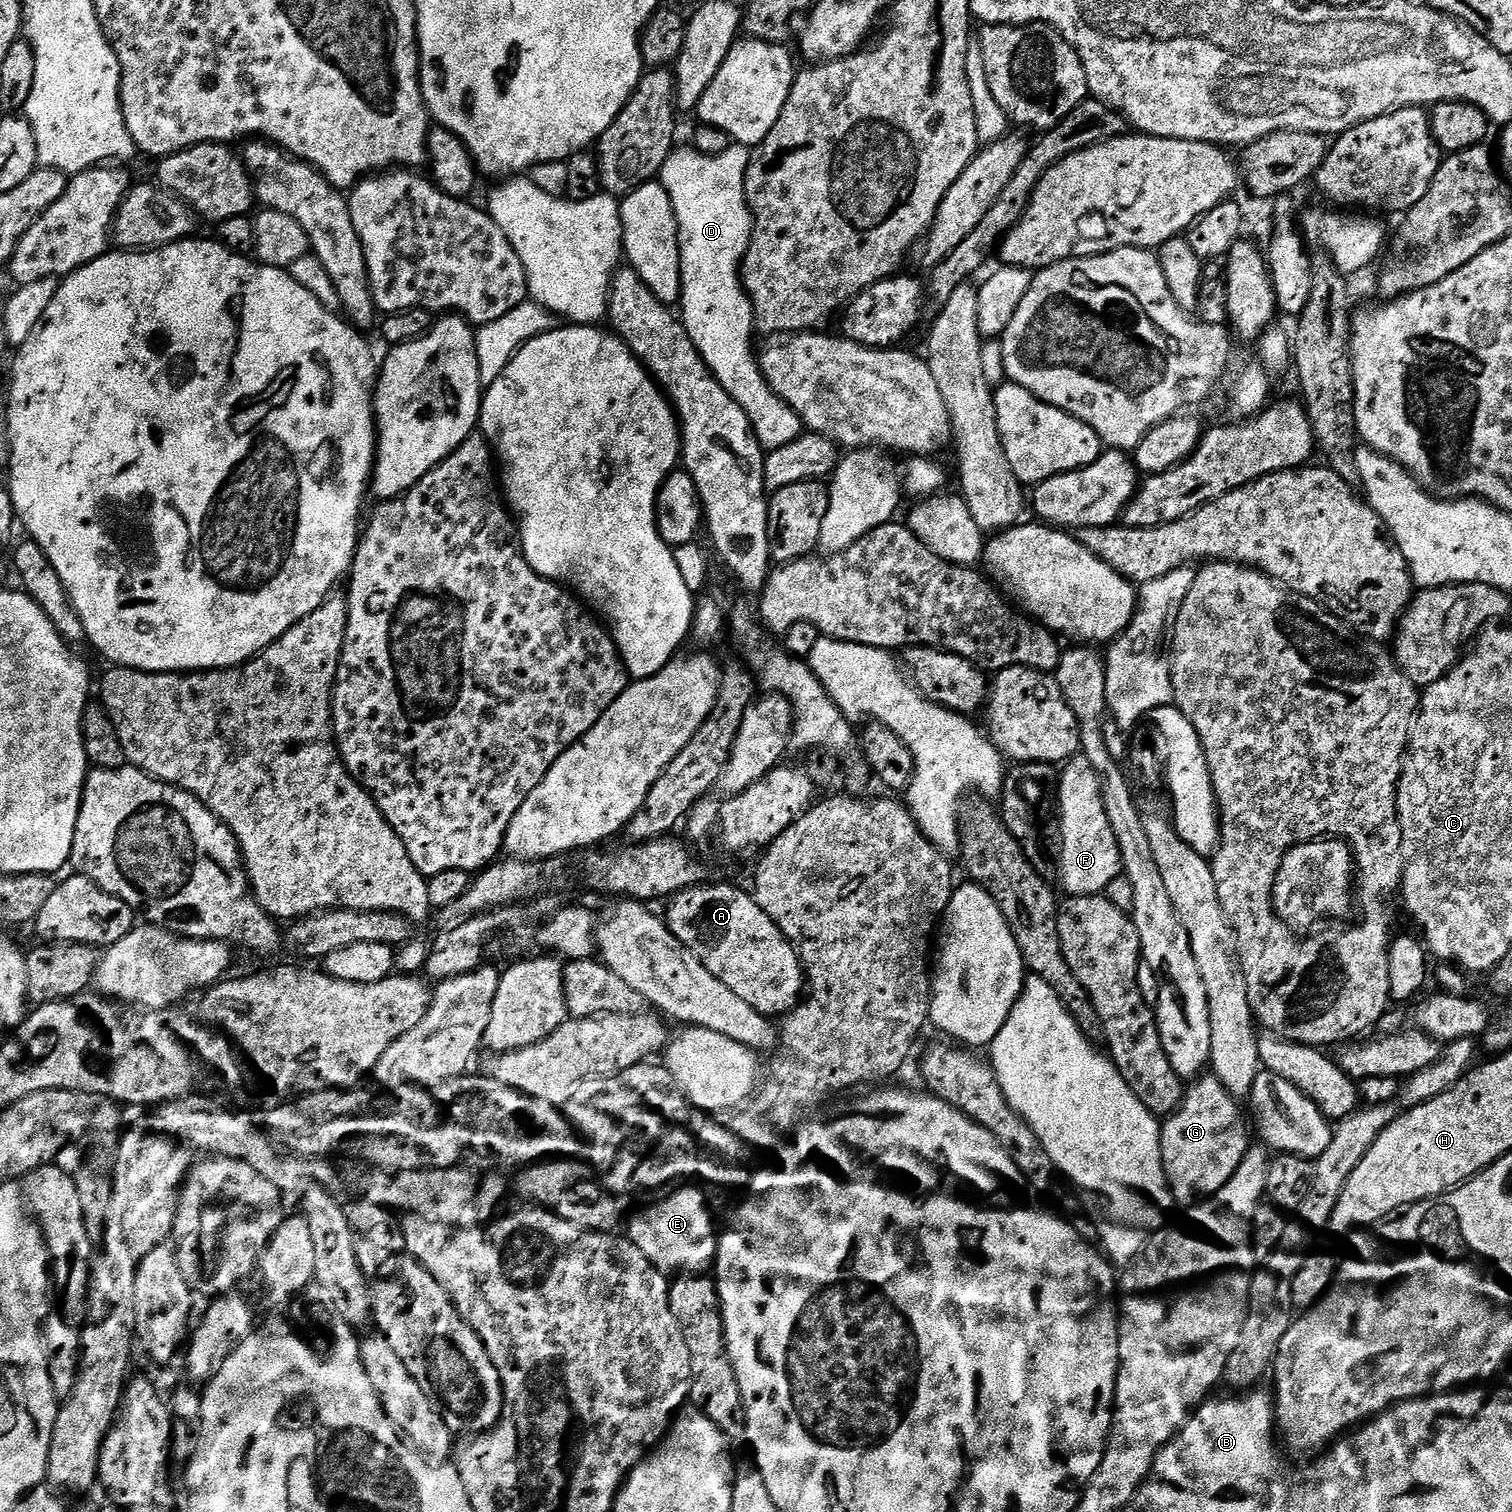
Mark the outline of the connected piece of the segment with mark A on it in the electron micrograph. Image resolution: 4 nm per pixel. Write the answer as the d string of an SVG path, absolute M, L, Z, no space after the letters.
M712 883L683 888L667 901L668 928L742 1002L754 1006L763 1016L783 1017L801 1003L806 992L806 973L796 945L784 937L770 914L758 906L751 891L743 892L732 884Z

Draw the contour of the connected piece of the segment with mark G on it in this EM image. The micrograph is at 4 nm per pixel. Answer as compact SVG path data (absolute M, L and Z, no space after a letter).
M1204 1074L1187 1085L1180 1108L1163 1121L1160 1130L1162 1162L1168 1179L1168 1189L1172 1191L1173 1201L1177 1205L1191 1206L1211 1200L1218 1194L1218 1190L1222 1190L1222 1186L1226 1186L1226 1182L1230 1182L1230 1178L1234 1178L1234 1170L1238 1170L1250 1147L1250 1124L1245 1113L1243 1112L1244 1116L1240 1113L1240 1107L1230 1090L1226 1090L1226 1086L1222 1086L1216 1076Z

